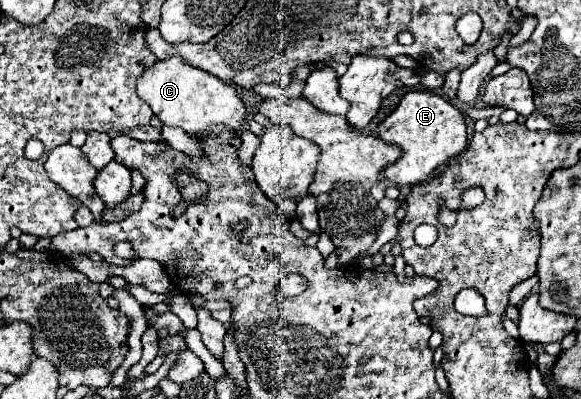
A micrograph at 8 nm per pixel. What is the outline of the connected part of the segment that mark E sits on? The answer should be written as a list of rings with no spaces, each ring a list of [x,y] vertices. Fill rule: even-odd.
[[[412,90],[404,94],[390,116],[380,122],[378,136],[402,150],[402,156],[386,170],[382,170],[382,176],[398,186],[414,186],[426,182],[440,164],[460,154],[466,148],[468,140],[462,112],[440,94],[430,90]]]

